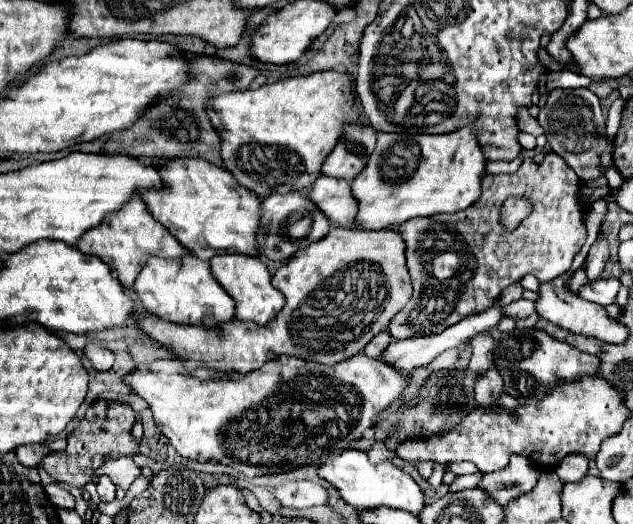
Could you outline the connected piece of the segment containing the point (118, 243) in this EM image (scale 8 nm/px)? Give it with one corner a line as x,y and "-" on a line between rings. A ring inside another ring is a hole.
139,197
133,199
133,203
125,203
125,207
121,211
117,211
117,215
109,215
109,219
105,219
105,223
101,223
99,227
89,229
79,239
77,249
81,249
83,253
101,257
115,271
117,279
121,279
121,283
125,287
135,285
135,279
141,273
141,269
145,267
149,257
183,259
187,255
191,255
191,251
187,247
183,247
161,223
157,223
153,219
147,205

